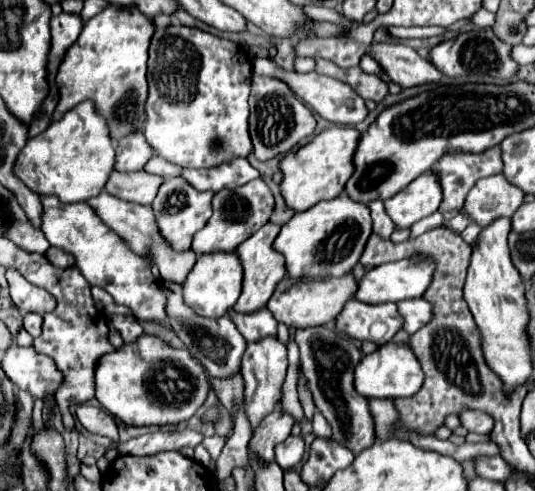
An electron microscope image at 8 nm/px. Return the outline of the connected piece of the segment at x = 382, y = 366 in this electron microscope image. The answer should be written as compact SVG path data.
M387 343L377 347L375 353L365 355L355 367L355 389L359 395L369 399L395 399L395 397L411 397L423 385L423 371L419 367L417 357L405 345Z

